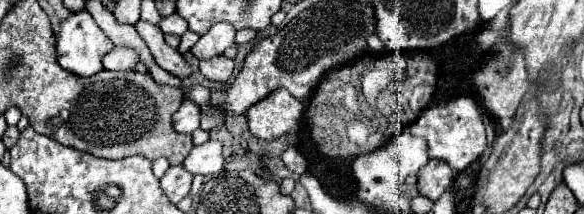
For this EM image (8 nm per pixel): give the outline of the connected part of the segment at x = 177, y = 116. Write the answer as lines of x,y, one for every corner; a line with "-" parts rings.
185,100
181,108
173,114
173,128
179,134
191,134
199,128
199,116
201,116
199,104
195,104
193,100

